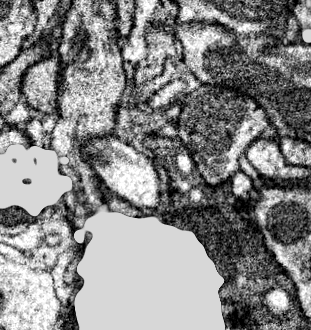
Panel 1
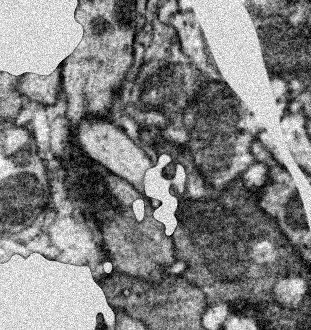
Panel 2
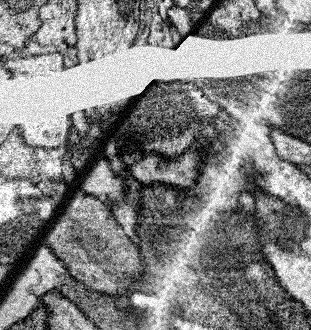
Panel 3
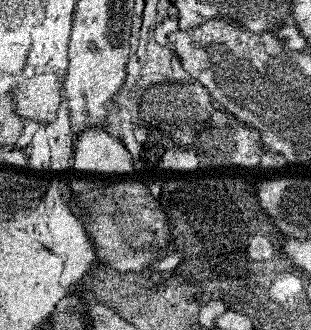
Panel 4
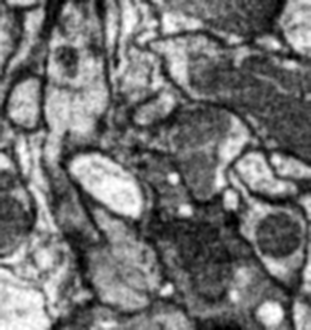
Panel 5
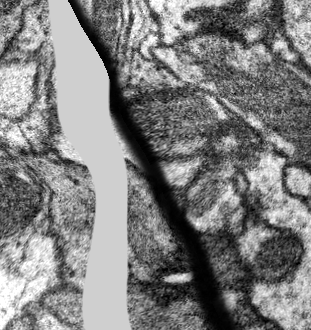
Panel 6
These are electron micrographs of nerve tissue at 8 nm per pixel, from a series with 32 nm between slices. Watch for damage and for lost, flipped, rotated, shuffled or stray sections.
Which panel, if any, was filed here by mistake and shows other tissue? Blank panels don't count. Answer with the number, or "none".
none

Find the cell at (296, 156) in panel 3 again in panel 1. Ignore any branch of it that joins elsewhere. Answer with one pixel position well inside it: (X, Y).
(297, 153)

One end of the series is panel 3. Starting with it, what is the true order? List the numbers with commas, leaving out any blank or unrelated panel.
3, 6, 4, 2, 5, 1

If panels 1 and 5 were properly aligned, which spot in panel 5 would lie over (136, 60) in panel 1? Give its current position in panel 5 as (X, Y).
(123, 76)

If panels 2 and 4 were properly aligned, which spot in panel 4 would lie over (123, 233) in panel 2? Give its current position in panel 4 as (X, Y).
(117, 223)

